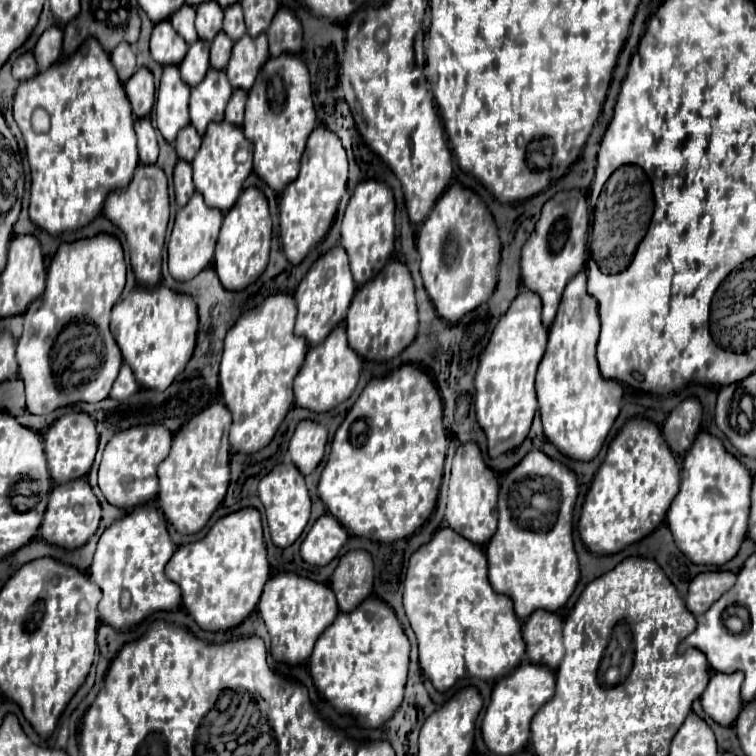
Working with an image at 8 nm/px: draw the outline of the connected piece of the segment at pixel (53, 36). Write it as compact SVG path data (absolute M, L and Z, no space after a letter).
M57 25L43 31L33 51L39 71L45 71L49 65L53 65L61 57L61 41L63 41L63 31Z

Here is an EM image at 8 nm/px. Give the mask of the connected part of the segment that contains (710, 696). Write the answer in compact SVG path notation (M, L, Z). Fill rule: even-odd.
M713 671L709 685L701 695L703 711L713 721L721 725L731 725L743 707L743 699L739 693L741 683L743 683L741 671L733 671L731 675Z

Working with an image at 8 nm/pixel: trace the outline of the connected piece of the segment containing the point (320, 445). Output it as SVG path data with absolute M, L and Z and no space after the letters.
M303 419L299 421L299 425L295 427L295 433L289 441L289 453L293 463L297 465L297 469L307 475L311 473L319 461L323 459L325 453L325 445L327 445L327 427L311 421L311 419Z

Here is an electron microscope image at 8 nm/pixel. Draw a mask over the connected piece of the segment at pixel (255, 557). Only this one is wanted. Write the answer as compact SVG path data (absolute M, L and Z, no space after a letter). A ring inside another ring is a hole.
M245 507L221 517L203 539L177 547L165 567L165 575L181 587L183 605L201 629L225 631L239 625L257 607L263 585L269 579L259 511Z

